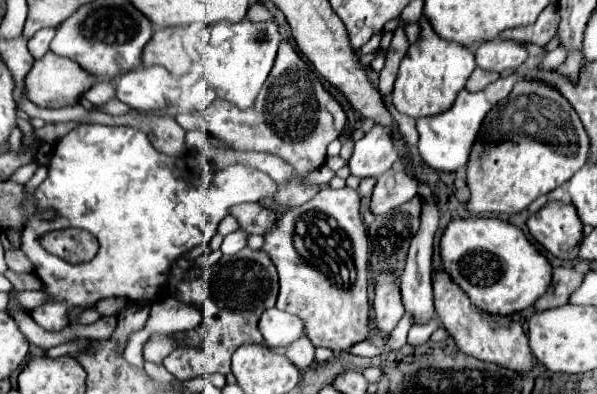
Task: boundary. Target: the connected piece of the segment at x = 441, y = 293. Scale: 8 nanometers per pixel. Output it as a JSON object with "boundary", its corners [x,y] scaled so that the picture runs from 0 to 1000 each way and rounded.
{"boundary":[[[742,685],[729,695],[725,746],[729,746],[732,807],[739,812],[739,822],[745,827],[745,838],[752,843],[752,853],[762,863],[765,883],[776,898],[819,924],[832,924],[839,934],[853,934],[869,954],[879,954],[883,944],[889,944],[893,904],[883,873],[883,848],[876,843],[876,827],[869,817],[856,812],[853,802],[826,802],[796,782],[786,751],[776,736],[769,736],[765,721],[755,706],[749,706]]]}

